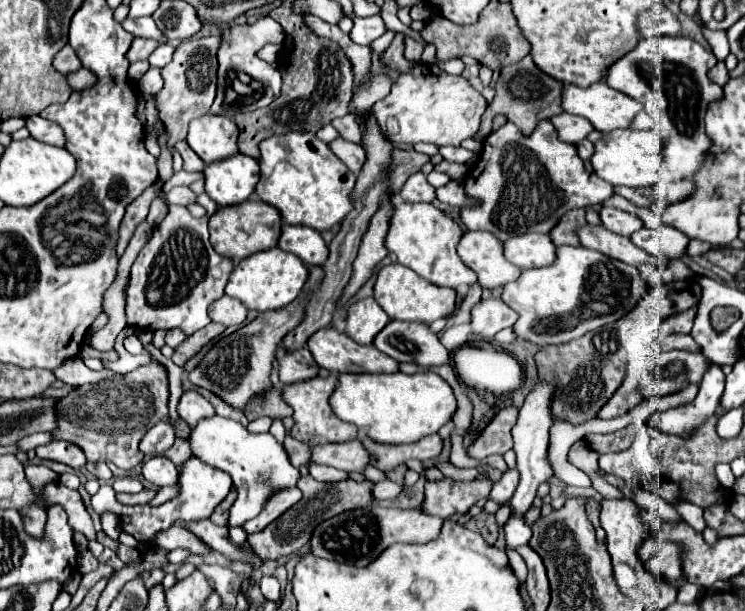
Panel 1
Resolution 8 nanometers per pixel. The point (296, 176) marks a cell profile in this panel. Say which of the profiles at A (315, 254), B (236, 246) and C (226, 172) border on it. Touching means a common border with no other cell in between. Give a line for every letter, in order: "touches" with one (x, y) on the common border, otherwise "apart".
A: touches (304, 225)
B: touches (271, 205)
C: touches (259, 177)

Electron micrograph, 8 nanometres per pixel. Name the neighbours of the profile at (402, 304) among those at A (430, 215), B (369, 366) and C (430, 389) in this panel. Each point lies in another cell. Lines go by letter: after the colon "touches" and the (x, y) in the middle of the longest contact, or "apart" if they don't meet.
A: touches (425, 278)
B: apart
C: apart

